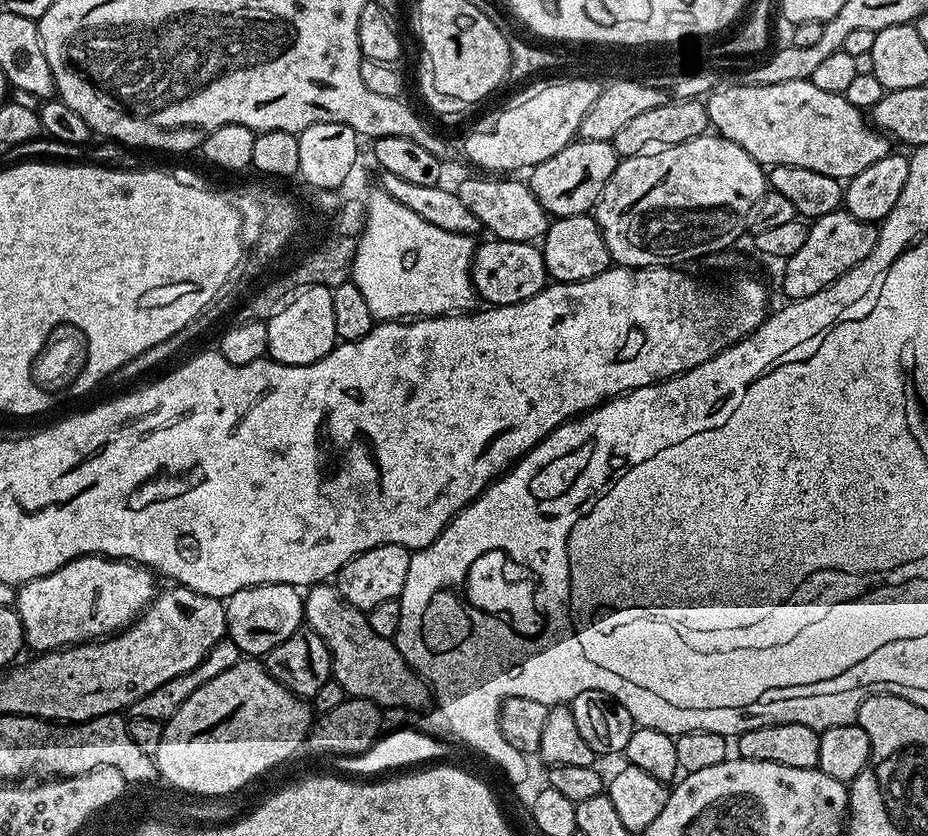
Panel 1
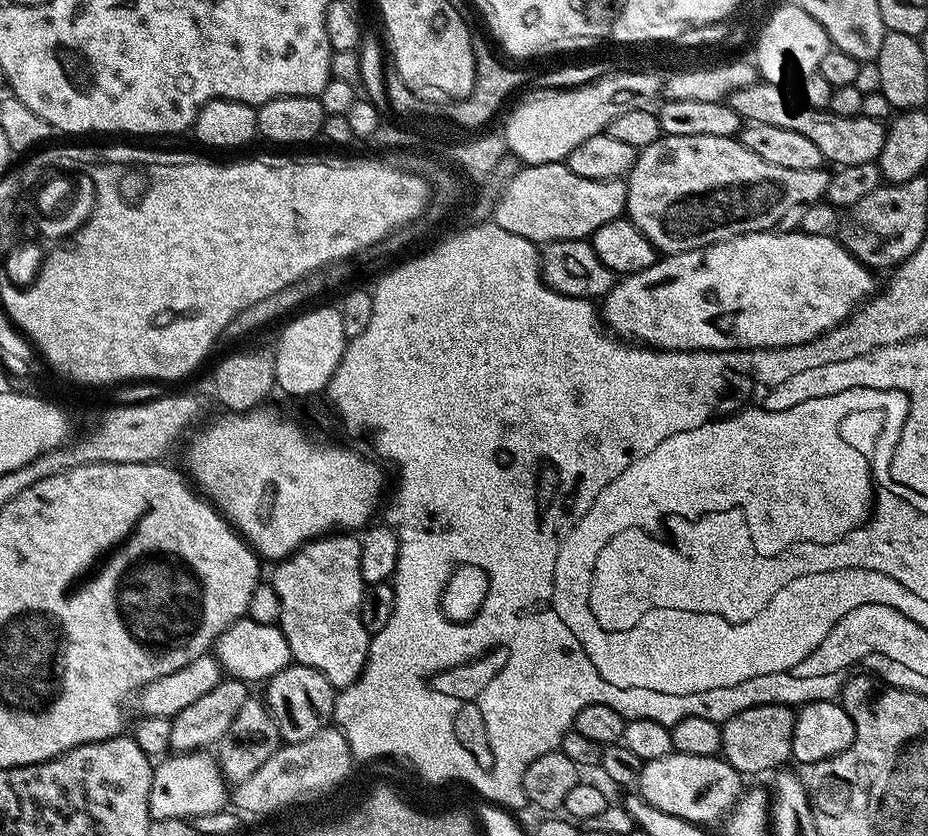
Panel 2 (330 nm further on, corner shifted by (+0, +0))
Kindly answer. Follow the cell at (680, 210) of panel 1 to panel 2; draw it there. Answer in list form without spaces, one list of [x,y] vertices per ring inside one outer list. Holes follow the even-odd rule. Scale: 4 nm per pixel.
[[[661,135],[658,142],[639,149],[636,164],[626,177],[626,216],[661,253],[689,252],[751,232],[795,229],[811,204],[825,199],[828,178],[829,173],[819,168],[786,170],[783,166],[770,166],[770,162],[762,162],[758,154],[750,154],[739,139],[730,136]]]

